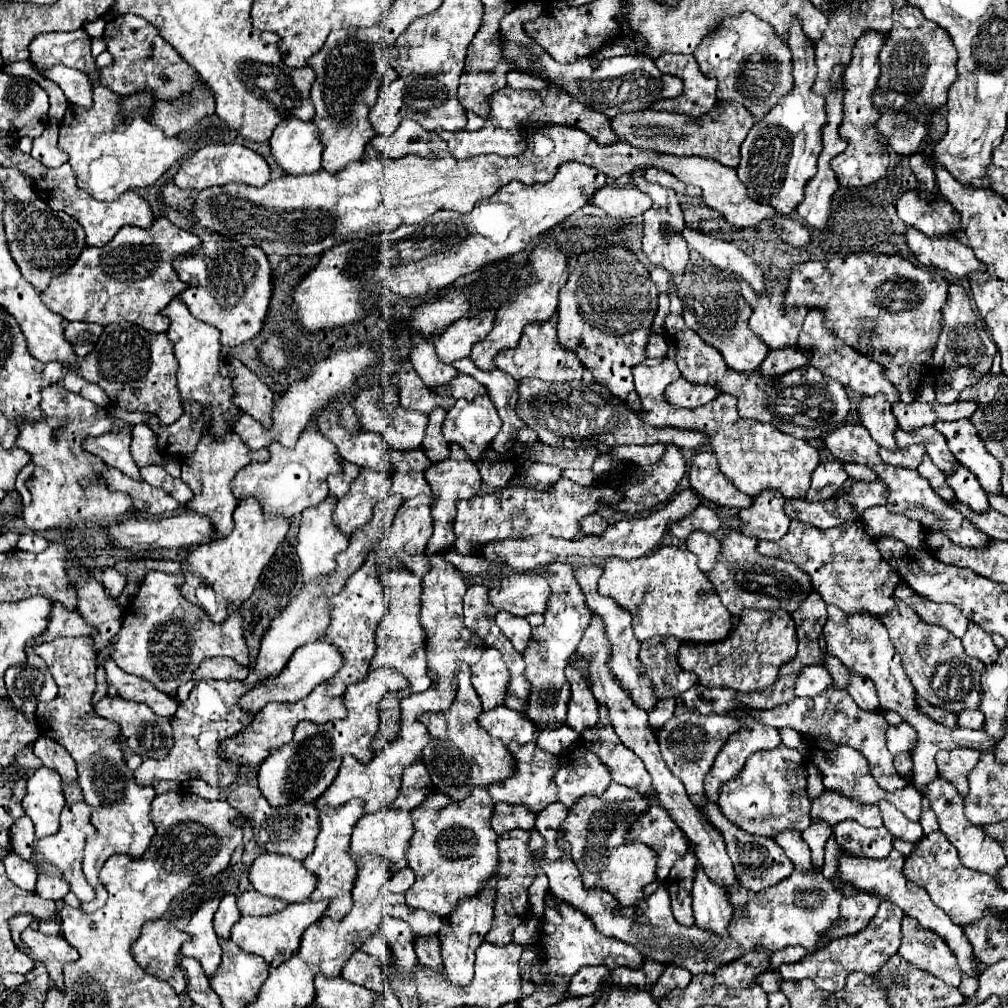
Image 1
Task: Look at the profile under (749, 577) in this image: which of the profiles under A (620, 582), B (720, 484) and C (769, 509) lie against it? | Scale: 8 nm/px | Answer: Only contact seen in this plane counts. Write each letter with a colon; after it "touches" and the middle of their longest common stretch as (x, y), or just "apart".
A: touches (718, 595)
B: apart
C: touches (749, 535)

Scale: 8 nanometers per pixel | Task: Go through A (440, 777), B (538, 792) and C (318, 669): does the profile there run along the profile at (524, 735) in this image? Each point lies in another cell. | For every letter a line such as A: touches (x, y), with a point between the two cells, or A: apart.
A: touches (486, 730)
B: touches (520, 743)
C: apart

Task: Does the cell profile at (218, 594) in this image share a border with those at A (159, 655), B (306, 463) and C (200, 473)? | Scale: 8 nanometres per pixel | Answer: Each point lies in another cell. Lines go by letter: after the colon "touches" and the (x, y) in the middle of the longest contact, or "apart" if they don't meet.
A: touches (201, 608)
B: touches (263, 510)
C: touches (232, 526)

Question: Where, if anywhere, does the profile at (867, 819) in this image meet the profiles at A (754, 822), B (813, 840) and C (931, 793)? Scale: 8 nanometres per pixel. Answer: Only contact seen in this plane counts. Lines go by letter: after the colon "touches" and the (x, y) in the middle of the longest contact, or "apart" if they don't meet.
A: touches (808, 811)
B: touches (823, 822)
C: apart

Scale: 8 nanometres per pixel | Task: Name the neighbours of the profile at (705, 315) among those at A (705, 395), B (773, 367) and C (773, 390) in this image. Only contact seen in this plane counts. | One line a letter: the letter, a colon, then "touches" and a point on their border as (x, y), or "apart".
A: apart
B: touches (763, 359)
C: touches (715, 348)

